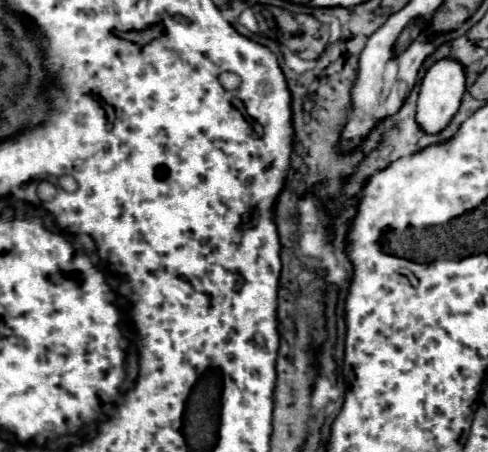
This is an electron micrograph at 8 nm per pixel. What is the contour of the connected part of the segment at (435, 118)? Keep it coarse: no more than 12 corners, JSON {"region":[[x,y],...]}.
{"region":[[438,60],[418,94],[416,122],[442,132],[466,92],[460,62]]}

